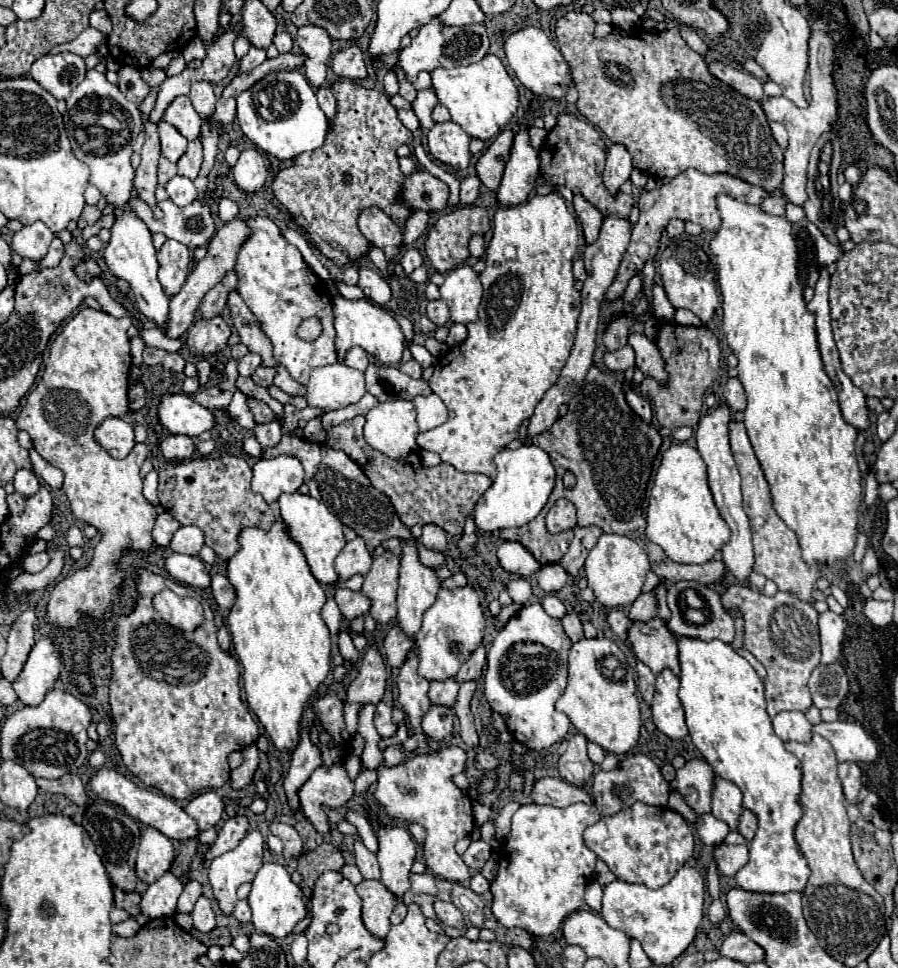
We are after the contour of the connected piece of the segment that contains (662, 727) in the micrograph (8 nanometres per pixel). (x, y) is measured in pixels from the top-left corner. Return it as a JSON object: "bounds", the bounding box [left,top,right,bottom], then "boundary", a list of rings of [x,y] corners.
{"bounds":[653,669,687,739],"boundary":[[[663,669],[657,677],[657,691],[653,699],[653,721],[659,731],[669,735],[671,739],[683,739],[687,735],[685,711],[677,697],[679,677],[671,673],[671,669]]]}

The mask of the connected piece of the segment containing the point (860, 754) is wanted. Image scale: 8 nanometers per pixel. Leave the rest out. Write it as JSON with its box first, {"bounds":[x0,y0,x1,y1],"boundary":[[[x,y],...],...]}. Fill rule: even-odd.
{"bounds":[813,721,877,763],"boundary":[[[849,721],[819,723],[813,727],[813,733],[825,737],[831,743],[839,761],[871,763],[877,759],[877,745],[859,723],[849,723]]]}

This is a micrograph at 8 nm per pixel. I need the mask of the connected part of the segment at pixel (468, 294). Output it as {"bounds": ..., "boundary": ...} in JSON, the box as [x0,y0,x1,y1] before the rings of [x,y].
{"bounds":[439,265,483,323],"boundary":[[[459,265],[445,275],[445,283],[439,287],[441,299],[451,311],[453,323],[471,323],[477,319],[477,307],[483,297],[479,275],[469,265]]]}

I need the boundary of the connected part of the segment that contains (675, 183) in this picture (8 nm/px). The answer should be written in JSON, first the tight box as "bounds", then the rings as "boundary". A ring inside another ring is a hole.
{"bounds":[607,169,767,301],"boundary":[[[687,169],[685,173],[681,173],[679,177],[671,179],[669,185],[663,185],[655,191],[641,191],[639,195],[639,209],[641,209],[641,217],[637,221],[637,225],[633,227],[633,235],[631,235],[631,243],[625,251],[625,257],[621,261],[621,269],[613,281],[613,285],[609,287],[607,291],[607,301],[615,301],[623,295],[629,279],[633,275],[637,275],[643,265],[653,259],[657,255],[657,249],[659,249],[659,241],[661,241],[661,233],[665,231],[667,223],[671,219],[681,219],[681,221],[693,221],[697,225],[701,225],[703,229],[709,229],[709,231],[719,231],[719,209],[717,209],[717,195],[719,191],[727,191],[727,195],[731,195],[733,199],[739,199],[743,203],[751,203],[751,205],[759,205],[767,193],[759,187],[753,187],[737,177],[731,177],[731,175],[725,175],[725,173],[717,173],[717,175],[705,175],[697,169]]]}

